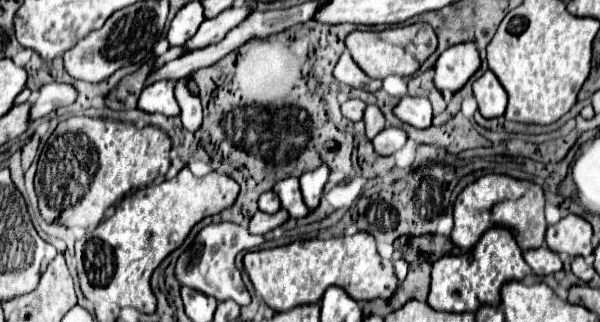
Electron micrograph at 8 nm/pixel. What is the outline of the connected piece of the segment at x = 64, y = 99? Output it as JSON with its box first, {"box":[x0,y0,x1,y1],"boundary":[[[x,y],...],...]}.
{"box":[31,83,77,119],"boundary":[[[63,83],[43,85],[39,99],[31,107],[31,119],[45,117],[59,107],[73,105],[75,101],[77,101],[77,89],[73,85],[63,85]]]}

